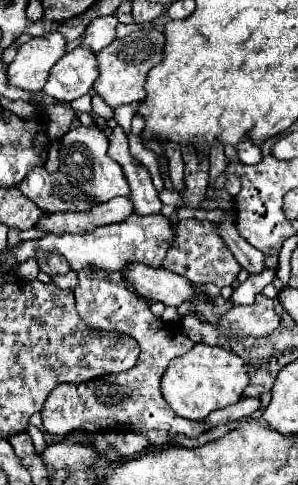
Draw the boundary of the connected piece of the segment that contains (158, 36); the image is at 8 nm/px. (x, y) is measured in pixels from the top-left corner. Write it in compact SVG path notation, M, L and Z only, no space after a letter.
M135 31L127 35L125 39L115 39L111 45L107 45L103 51L97 53L97 63L99 63L99 77L93 85L93 89L99 93L99 97L111 105L125 105L125 103L135 103L145 97L145 75L147 71L159 63L163 55L163 33L159 31Z

